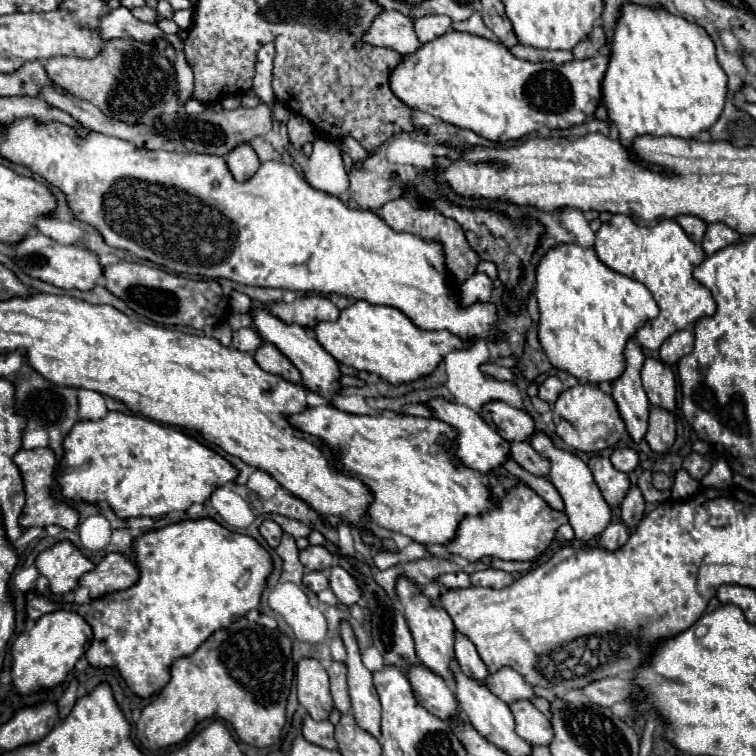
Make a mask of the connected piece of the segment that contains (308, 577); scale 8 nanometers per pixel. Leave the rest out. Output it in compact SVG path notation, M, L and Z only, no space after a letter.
M308 572L308 574L304 574L304 584L312 592L320 592L320 590L324 590L324 588L330 586L330 582L328 582L328 578L326 578L324 572Z

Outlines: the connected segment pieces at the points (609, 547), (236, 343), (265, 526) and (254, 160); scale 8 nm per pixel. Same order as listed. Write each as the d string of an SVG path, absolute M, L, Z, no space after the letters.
M610 524L604 532L602 532L602 538L598 540L598 546L606 552L614 552L618 548L622 548L622 544L626 544L630 532L624 524Z
M240 328L232 336L232 346L242 352L256 352L264 344L264 338L254 328Z
M264 520L264 522L260 524L260 534L264 536L264 540L268 542L270 548L276 548L276 546L280 544L282 528L280 528L276 522L272 522L272 520Z
M248 142L234 148L226 156L226 164L228 164L228 168L236 180L250 180L250 176L254 176L254 172L260 168L258 156Z

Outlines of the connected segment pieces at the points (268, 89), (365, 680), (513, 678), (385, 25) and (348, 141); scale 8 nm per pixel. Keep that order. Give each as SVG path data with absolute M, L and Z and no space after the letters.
M272 42L264 44L258 52L258 62L256 62L256 76L254 76L254 92L264 104L274 104L276 96L272 90L272 68L274 68L274 56L276 48Z
M348 620L340 622L340 636L348 650L346 666L348 666L348 690L352 698L352 710L358 726L372 736L380 738L380 718L382 718L382 706L378 700L378 692L374 688L372 672L362 664L360 660L360 648L354 636L354 630Z
M502 668L488 676L486 680L490 692L494 692L500 700L510 704L510 700L534 700L536 692L528 686L522 676L512 668Z
M394 10L382 12L372 22L372 28L366 32L364 42L372 46L392 48L402 56L410 56L422 46L418 36L414 36L414 18Z
M350 136L342 138L338 144L340 144L342 152L346 152L354 162L364 162L364 160L368 158L368 152L366 152L366 150L356 142L356 140L352 140Z

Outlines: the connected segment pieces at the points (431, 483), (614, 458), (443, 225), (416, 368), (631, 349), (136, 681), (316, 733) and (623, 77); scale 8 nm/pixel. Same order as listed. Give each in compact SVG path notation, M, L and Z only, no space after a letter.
M330 404L310 406L302 414L290 416L290 422L312 436L322 438L340 454L340 462L346 472L352 472L354 478L362 480L374 494L374 502L368 508L370 520L380 528L400 532L414 542L420 544L448 544L454 540L454 532L458 532L458 524L466 516L476 516L484 510L498 506L498 498L492 496L490 486L482 480L480 472L474 468L466 468L458 458L454 458L454 444L458 440L456 428L438 420L438 418L418 418L408 414L388 416L388 414L368 414L368 416L352 416Z
M616 448L610 456L610 462L616 470L632 472L638 466L638 454L632 448Z
M396 198L396 200L390 200L386 202L382 208L376 210L376 214L390 226L394 228L396 232L410 232L426 242L440 242L442 248L444 248L444 260L446 260L446 270L452 278L454 284L462 284L466 278L470 278L474 274L474 268L478 264L478 256L476 252L468 246L466 242L466 236L464 236L464 230L462 226L452 220L452 218L446 218L442 216L440 212L436 212L432 206L426 206L418 200L408 200L408 198Z
M358 300L342 310L336 322L320 322L314 332L322 348L338 362L356 370L372 372L388 384L410 384L418 378L430 376L446 352L454 352L454 348L470 348L474 344L474 340L462 340L448 330L422 330L398 308L374 306L366 300Z
M630 340L626 344L626 372L612 382L612 398L616 400L622 420L626 420L626 430L636 444L644 440L650 416L650 402L640 378L642 364L644 352L636 340Z
M212 518L184 520L146 532L134 540L134 552L136 552L136 564L140 568L140 578L128 590L110 592L82 606L54 604L44 596L36 596L28 600L26 612L32 620L38 620L42 614L54 612L58 608L76 610L80 616L86 618L86 622L94 630L92 644L86 650L88 662L98 668L104 666L118 668L128 688L136 696L150 698L168 684L168 668L176 658L190 656L212 632L220 628L228 628L230 624L234 624L234 620L240 620L250 610L258 608L262 590L272 572L272 558L268 550L262 548L254 538L238 532L230 532L228 528L220 526Z
M310 716L304 718L304 738L316 746L322 748L338 748L338 742L334 738L334 726L328 720L316 722Z
M628 4L622 8L618 28L614 32L610 64L602 82L602 104L608 110L610 122L618 128L622 146L630 152L630 156L642 166L654 172L666 172L662 166L648 164L640 160L632 152L632 142L638 136L676 136L684 140L694 140L702 130L708 130L716 124L722 114L726 102L726 74L720 68L714 52L714 42L706 34L704 28L680 18L672 16L666 10L654 10L648 6Z

